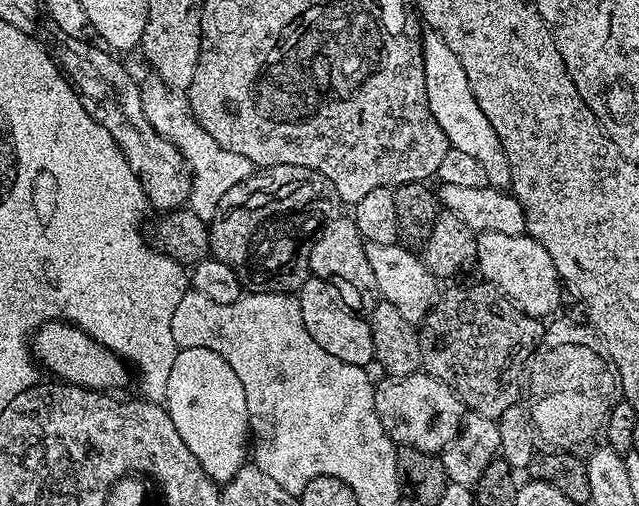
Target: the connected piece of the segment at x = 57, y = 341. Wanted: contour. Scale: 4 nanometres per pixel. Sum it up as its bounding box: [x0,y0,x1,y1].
[32,321,132,393]

